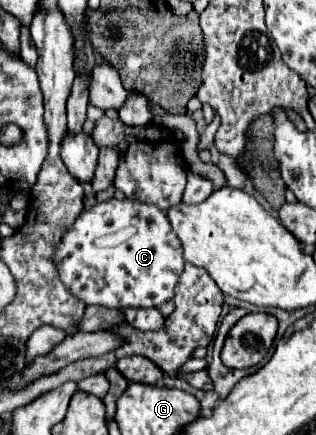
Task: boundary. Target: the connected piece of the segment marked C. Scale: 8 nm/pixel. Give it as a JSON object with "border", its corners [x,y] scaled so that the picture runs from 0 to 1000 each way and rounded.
{"border":[[[367,453],[304,467],[278,485],[259,485],[234,517],[203,531],[190,559],[177,563],[165,600],[196,655],[215,664],[222,678],[253,687],[266,701],[373,715],[392,715],[405,706],[475,710],[538,692],[589,605],[576,591],[576,559],[563,554],[551,526],[538,526],[538,508],[513,480],[500,480],[494,471]]]}

